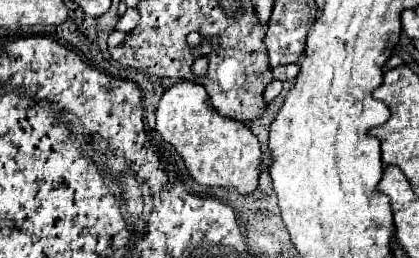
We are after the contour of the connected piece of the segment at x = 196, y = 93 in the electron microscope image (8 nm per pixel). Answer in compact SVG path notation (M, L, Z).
M182 80L164 92L156 110L156 132L176 148L198 184L234 186L240 194L256 190L262 162L258 138L242 122L220 116L200 84Z

